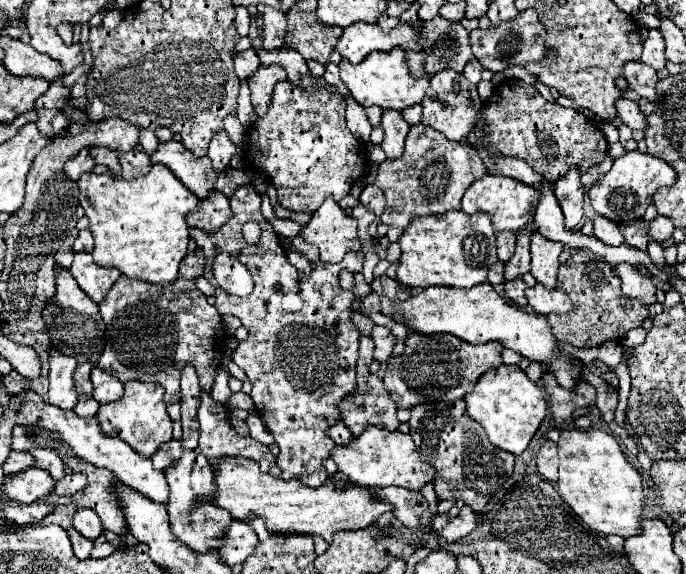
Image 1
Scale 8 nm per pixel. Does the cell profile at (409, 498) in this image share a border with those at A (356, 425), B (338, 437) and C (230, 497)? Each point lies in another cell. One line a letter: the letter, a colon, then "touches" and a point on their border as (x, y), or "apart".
A: apart
B: apart
C: touches (381, 500)

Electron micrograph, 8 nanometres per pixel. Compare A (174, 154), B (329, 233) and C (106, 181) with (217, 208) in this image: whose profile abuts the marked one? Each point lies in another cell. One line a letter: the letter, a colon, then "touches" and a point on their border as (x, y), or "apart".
A: touches (208, 196)
B: apart
C: touches (192, 212)

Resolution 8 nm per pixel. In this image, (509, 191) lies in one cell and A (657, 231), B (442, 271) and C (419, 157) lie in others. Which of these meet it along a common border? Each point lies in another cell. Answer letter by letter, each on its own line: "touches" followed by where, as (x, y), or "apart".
A: apart
B: touches (481, 212)
C: touches (467, 189)

